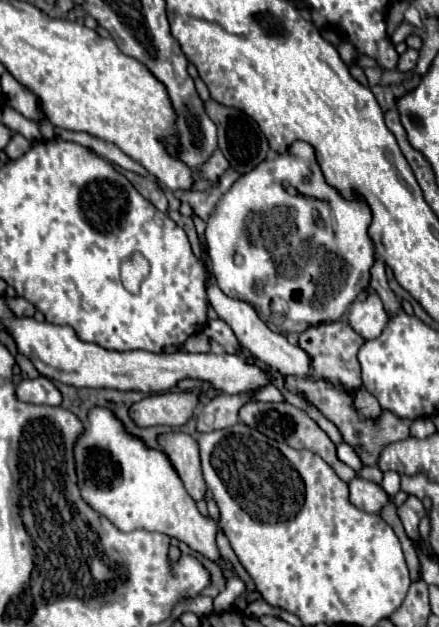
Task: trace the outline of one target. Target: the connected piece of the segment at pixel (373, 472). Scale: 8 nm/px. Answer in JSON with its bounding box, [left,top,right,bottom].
[357,466,383,484]

